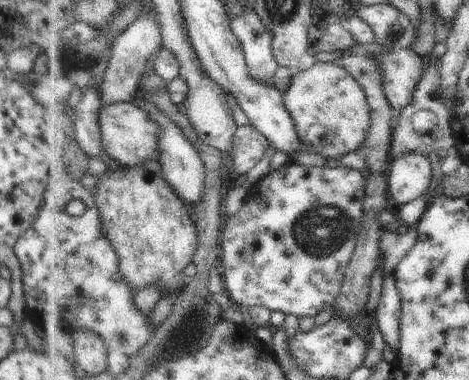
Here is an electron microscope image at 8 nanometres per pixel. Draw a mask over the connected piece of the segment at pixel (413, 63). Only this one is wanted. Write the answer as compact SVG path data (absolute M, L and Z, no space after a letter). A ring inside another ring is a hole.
M447 42L435 45L429 57L419 55L413 48L390 53L375 53L385 71L385 93L389 96L396 114L400 115L415 101L415 91L427 73L427 65L435 59L442 59L448 51Z

